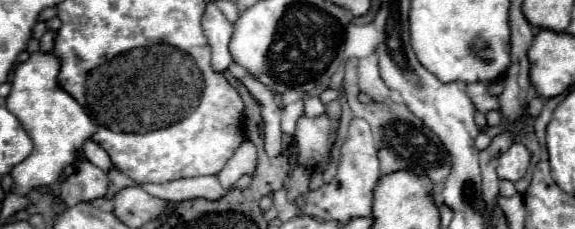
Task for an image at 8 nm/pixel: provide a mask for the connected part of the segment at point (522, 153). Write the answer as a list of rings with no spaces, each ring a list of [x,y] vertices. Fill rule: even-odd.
[[[521,143],[511,145],[499,159],[499,167],[497,167],[499,179],[507,179],[511,183],[519,181],[529,167],[529,159],[531,159],[531,155],[525,145],[521,145]]]

